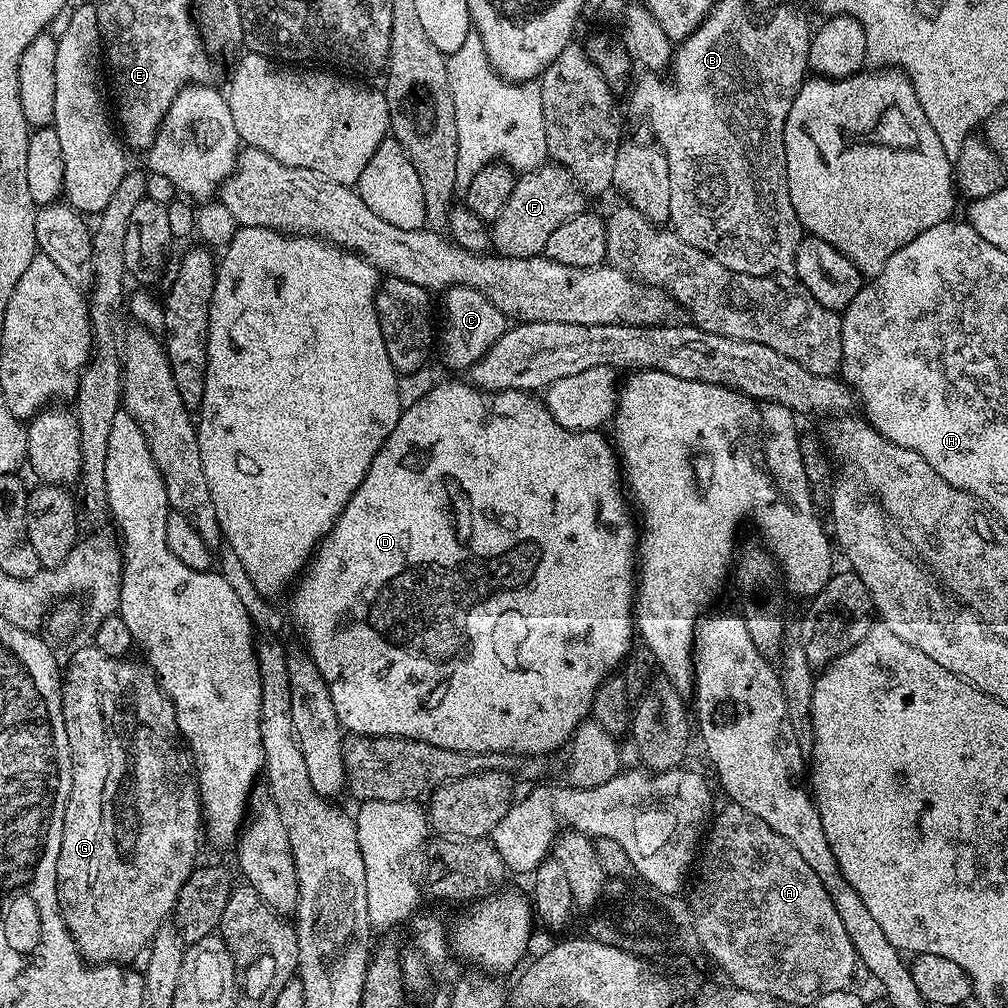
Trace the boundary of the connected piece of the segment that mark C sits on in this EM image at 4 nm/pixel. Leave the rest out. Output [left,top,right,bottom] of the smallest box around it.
[438,284,510,369]

